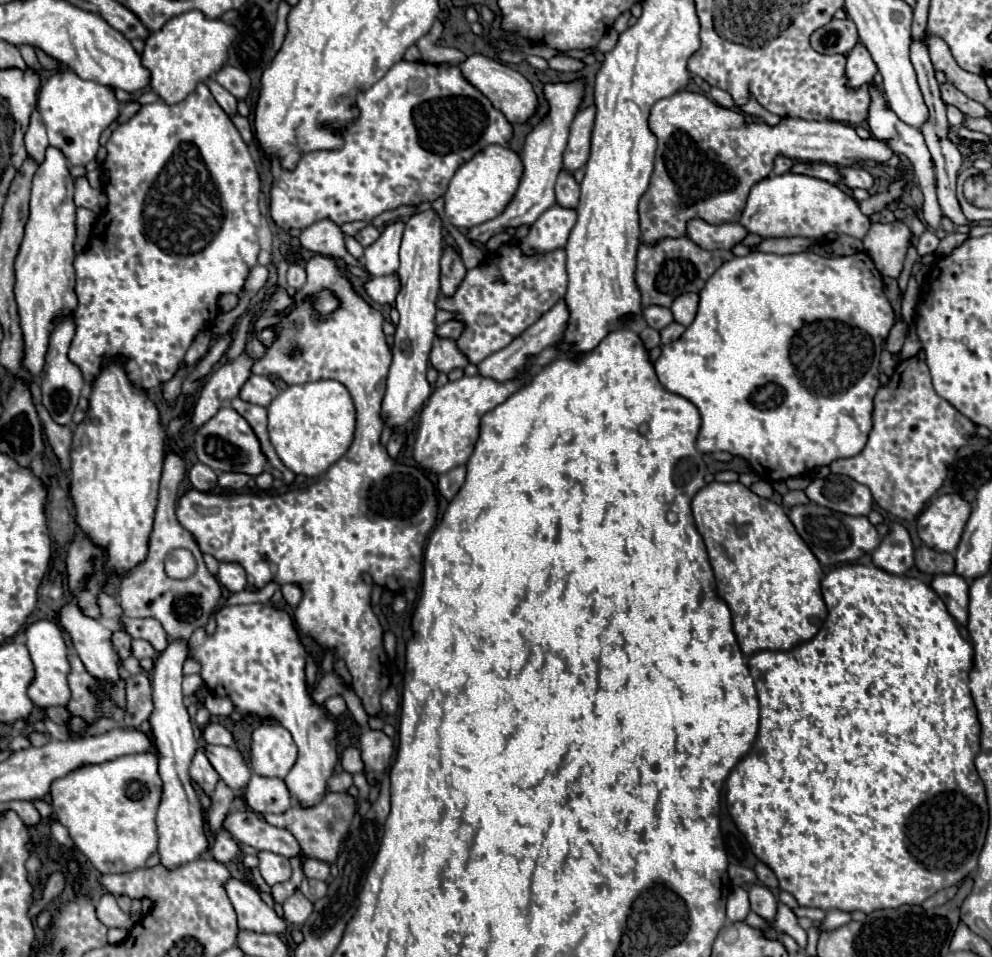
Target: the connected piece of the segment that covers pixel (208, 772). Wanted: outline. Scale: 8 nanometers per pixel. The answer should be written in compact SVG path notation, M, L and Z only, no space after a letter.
M196 751L194 759L192 759L192 765L190 765L190 777L192 781L202 789L204 795L210 795L218 783L218 775L214 771L214 767L208 763L204 751Z

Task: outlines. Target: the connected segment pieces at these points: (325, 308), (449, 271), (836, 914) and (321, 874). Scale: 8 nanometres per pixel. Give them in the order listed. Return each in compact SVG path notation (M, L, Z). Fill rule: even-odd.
M324 289L318 297L314 297L314 307L320 311L320 315L328 315L338 307L338 299L328 289Z
M446 245L444 247L444 253L442 253L442 261L440 261L440 289L442 289L442 295L452 295L456 291L456 287L460 285L460 281L464 279L466 275L466 267L462 263L462 257L460 253Z
M828 911L826 919L820 925L820 929L822 931L836 929L836 927L842 927L844 923L848 923L848 921L850 921L850 913L846 913L846 911Z
M304 859L302 869L304 869L304 875L306 875L308 879L320 879L320 881L324 881L324 879L330 875L328 863L318 861L318 859Z

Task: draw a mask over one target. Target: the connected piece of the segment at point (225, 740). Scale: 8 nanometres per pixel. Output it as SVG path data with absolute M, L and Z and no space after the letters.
M208 723L202 731L202 737L206 743L212 743L212 745L232 745L234 743L232 733L220 723Z

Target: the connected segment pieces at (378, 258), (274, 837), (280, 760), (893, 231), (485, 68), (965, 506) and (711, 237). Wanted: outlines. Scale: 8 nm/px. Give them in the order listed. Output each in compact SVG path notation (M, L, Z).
M404 221L388 223L382 229L380 237L370 247L364 249L364 267L370 275L380 277L396 271L396 267L400 265L398 251L400 251L402 231L404 231Z
M230 811L224 821L222 829L228 831L236 841L254 847L256 851L272 851L284 857L294 857L300 853L300 847L290 831L272 827L254 811Z
M260 723L252 733L252 771L262 777L284 779L294 763L296 743L290 731L280 723Z
M904 221L874 223L866 233L864 251L872 257L878 271L886 277L898 277L908 251L910 227Z
M478 53L466 57L462 63L458 63L458 67L460 67L464 79L470 85L474 85L476 89L480 89L480 93L486 95L490 99L490 103L496 109L500 109L510 123L524 123L534 115L536 105L538 105L536 93L534 93L530 81L524 79L518 71L502 65L500 61L494 61L494 59L488 59L484 55L478 55Z
M958 493L940 495L918 517L918 535L936 551L954 553L970 515L970 503Z
M692 219L688 223L688 237L712 251L712 249L732 249L734 245L742 243L748 235L748 229L744 229L740 223L722 223L722 225L710 225L702 219Z

